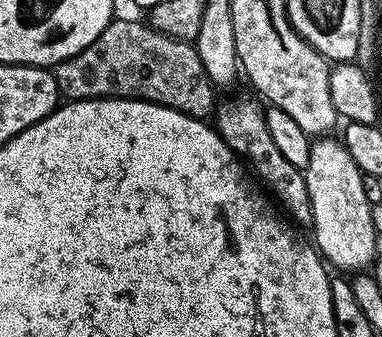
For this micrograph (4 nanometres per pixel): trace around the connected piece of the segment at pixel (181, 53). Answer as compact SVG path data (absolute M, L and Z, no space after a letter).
M113 19L105 26L102 34L90 42L78 54L66 58L55 65L56 85L60 88L61 97L73 100L98 100L111 98L114 100L141 100L158 106L166 106L170 110L178 110L195 120L207 121L218 107L217 89L210 82L206 70L202 66L202 58L198 58L195 43L186 40L175 40L158 30L154 30L147 22L139 24L136 20Z

